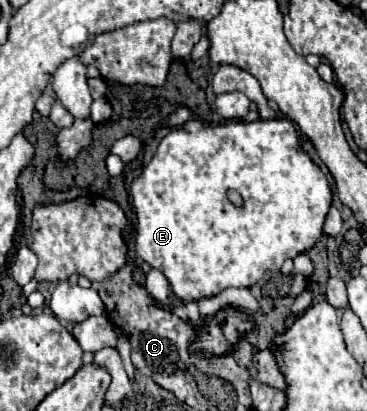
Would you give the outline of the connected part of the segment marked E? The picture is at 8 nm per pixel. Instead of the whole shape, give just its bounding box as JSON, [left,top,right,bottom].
[131,119,331,301]

